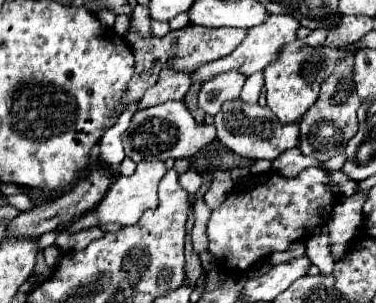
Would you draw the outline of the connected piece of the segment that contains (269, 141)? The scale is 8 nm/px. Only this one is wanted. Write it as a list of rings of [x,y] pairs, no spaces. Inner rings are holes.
[[[239,97],[233,101],[225,101],[221,111],[215,115],[217,139],[227,145],[237,155],[247,159],[269,159],[273,161],[283,151],[297,147],[299,143],[299,125],[297,123],[279,123],[269,107],[261,107],[259,103],[243,103]]]

